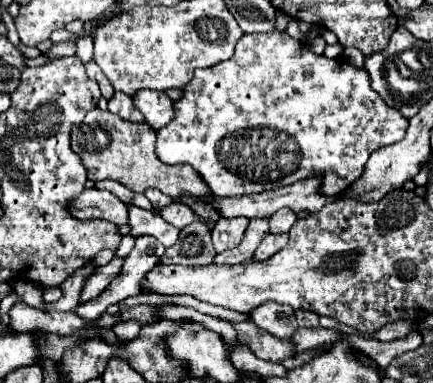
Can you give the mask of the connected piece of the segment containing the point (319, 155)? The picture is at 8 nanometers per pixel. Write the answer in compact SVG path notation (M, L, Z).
M272 32L272 34L244 34L240 38L240 42L236 44L236 52L230 60L210 66L210 68L198 68L194 70L194 78L184 86L182 90L182 98L174 102L174 118L172 122L158 130L158 158L164 164L190 164L210 186L210 190L216 196L244 196L244 194L256 194L262 190L270 190L270 188L278 188L278 186L286 186L286 184L294 184L300 180L308 180L308 178L316 178L320 176L322 184L320 184L320 194L322 196L336 196L338 192L344 192L348 184L352 184L360 174L362 168L368 160L368 156L388 144L394 144L398 140L402 140L402 136L406 134L408 128L408 118L404 118L396 108L390 108L372 88L370 88L370 78L366 76L364 68L356 68L350 62L346 62L344 56L338 58L326 58L326 56L318 56L312 50L308 50L304 46L304 42L290 38L286 32Z

